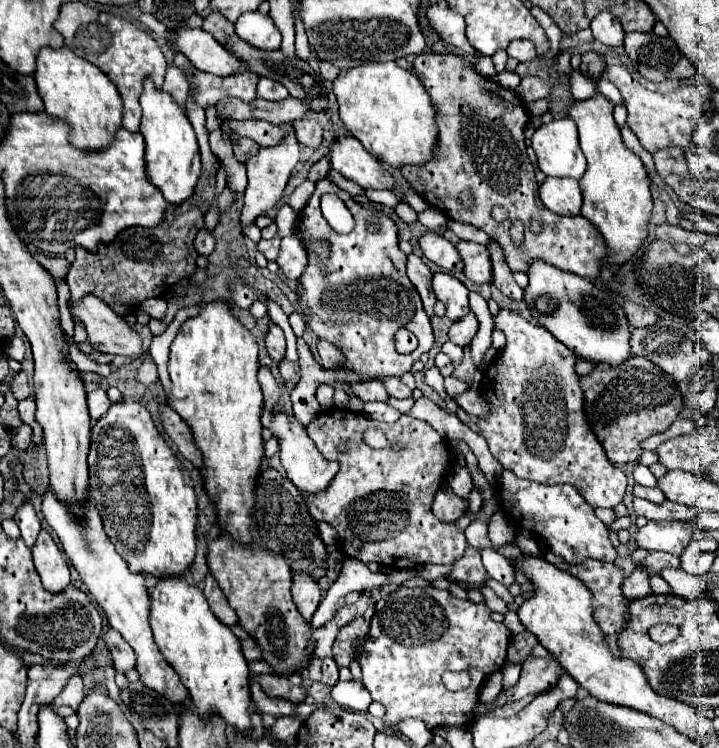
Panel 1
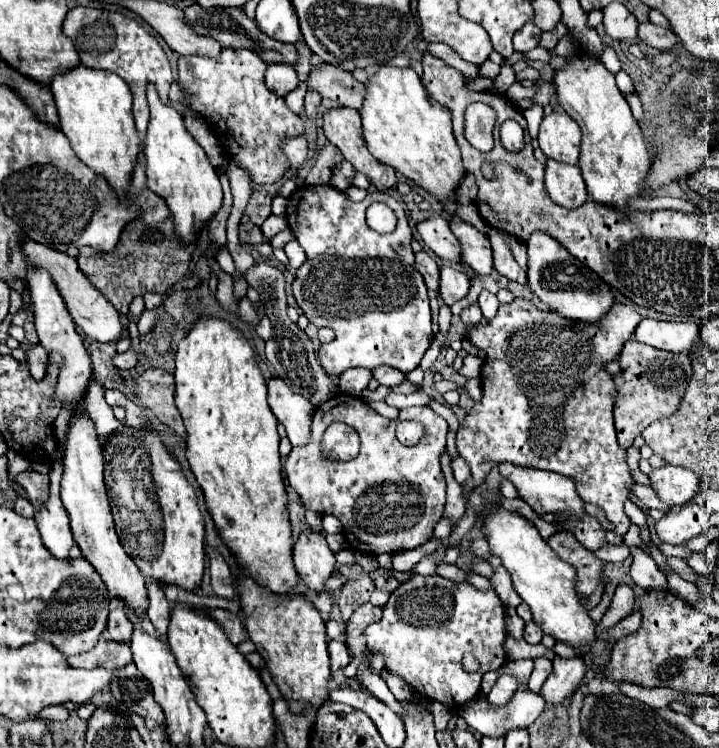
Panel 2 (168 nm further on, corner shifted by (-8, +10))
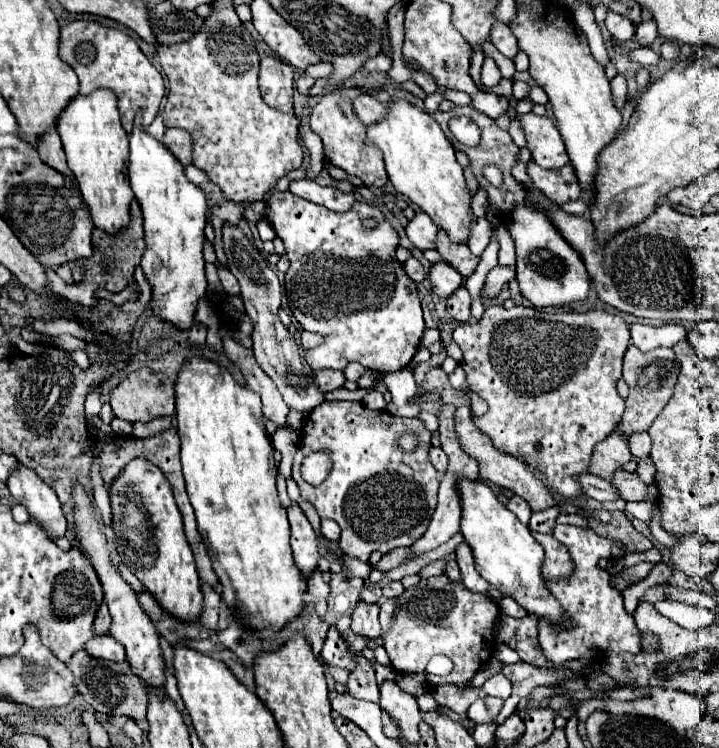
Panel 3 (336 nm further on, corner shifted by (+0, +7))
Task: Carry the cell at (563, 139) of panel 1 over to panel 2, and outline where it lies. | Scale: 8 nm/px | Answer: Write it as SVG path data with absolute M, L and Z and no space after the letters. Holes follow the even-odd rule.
M550 113L540 123L540 149L548 159L560 163L578 163L580 155L580 127L566 113Z

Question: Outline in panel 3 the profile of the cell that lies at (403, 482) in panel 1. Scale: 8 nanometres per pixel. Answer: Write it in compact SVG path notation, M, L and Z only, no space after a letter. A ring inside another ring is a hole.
M326 400L316 406L302 428L302 440L298 444L298 452L292 464L292 478L296 480L300 494L306 502L310 502L320 518L332 518L342 528L340 548L346 556L354 556L362 562L368 562L372 552L386 554L398 546L412 546L428 528L428 520L436 510L436 494L440 484L440 474L432 468L428 460L432 432L424 426L420 418L402 418L390 412L374 412L364 408L362 402L346 402L346 400ZM412 430L418 434L418 448L412 454L404 454L398 450L398 434ZM312 450L328 450L334 466L328 478L320 486L310 486L300 476L300 464Z

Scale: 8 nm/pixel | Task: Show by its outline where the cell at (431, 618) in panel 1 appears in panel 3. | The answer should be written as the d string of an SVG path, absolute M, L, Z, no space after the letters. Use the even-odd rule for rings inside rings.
M442 574L420 580L416 586L404 590L396 598L396 616L392 620L392 628L380 634L380 638L394 670L400 674L422 674L432 656L448 656L454 662L452 672L448 676L426 674L426 682L432 688L456 684L464 690L474 674L494 654L494 624L498 616L500 608L492 598L470 592L464 588L464 584L452 582L446 574Z

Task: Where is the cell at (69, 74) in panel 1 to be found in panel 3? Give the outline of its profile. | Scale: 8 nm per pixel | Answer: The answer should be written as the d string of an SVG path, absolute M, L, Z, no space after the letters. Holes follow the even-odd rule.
M102 88L88 96L74 96L58 116L58 134L96 228L118 232L128 224L134 192L128 182L128 134L120 124L116 94Z

